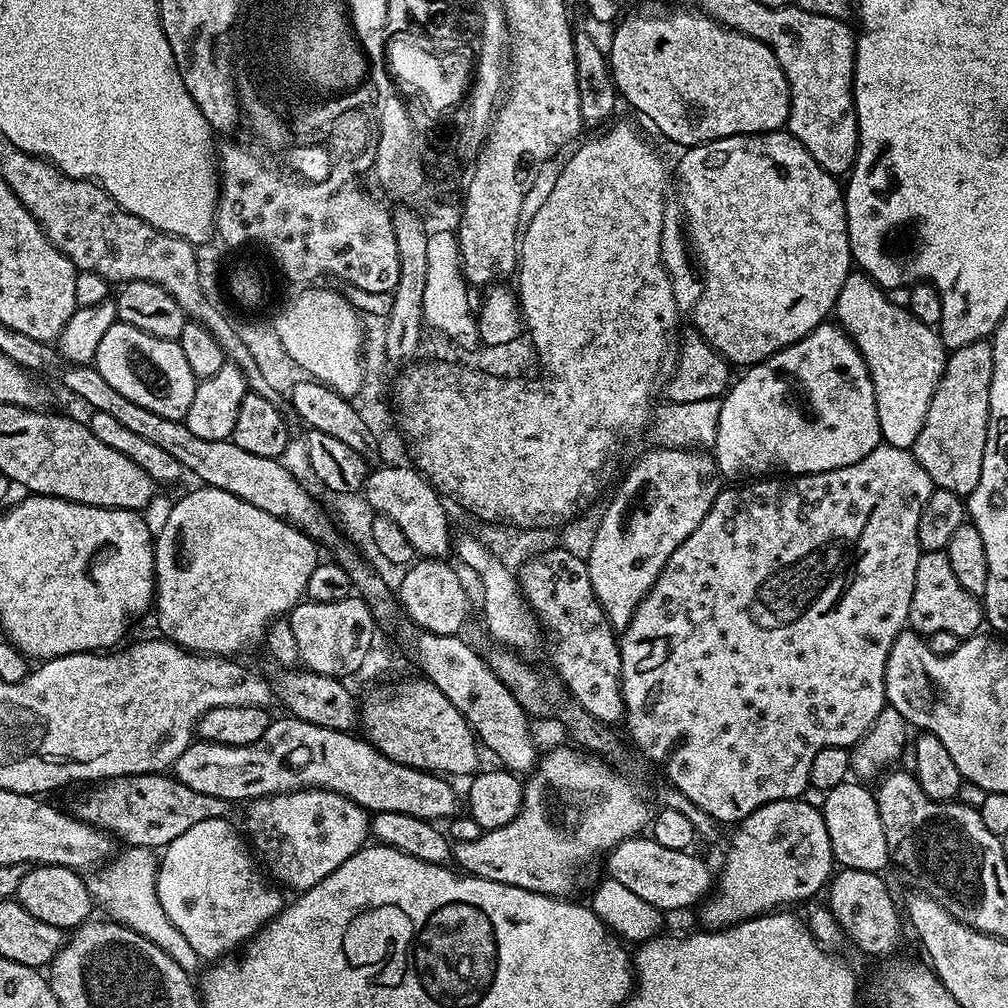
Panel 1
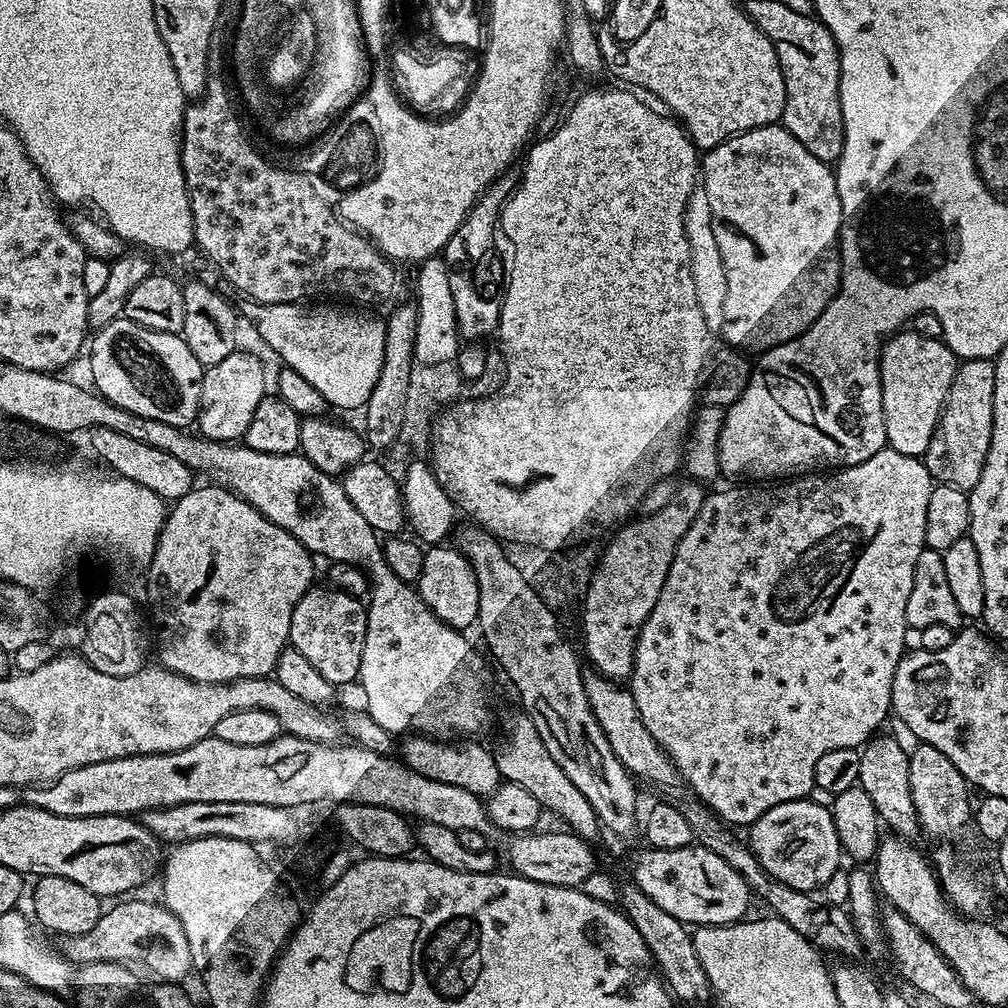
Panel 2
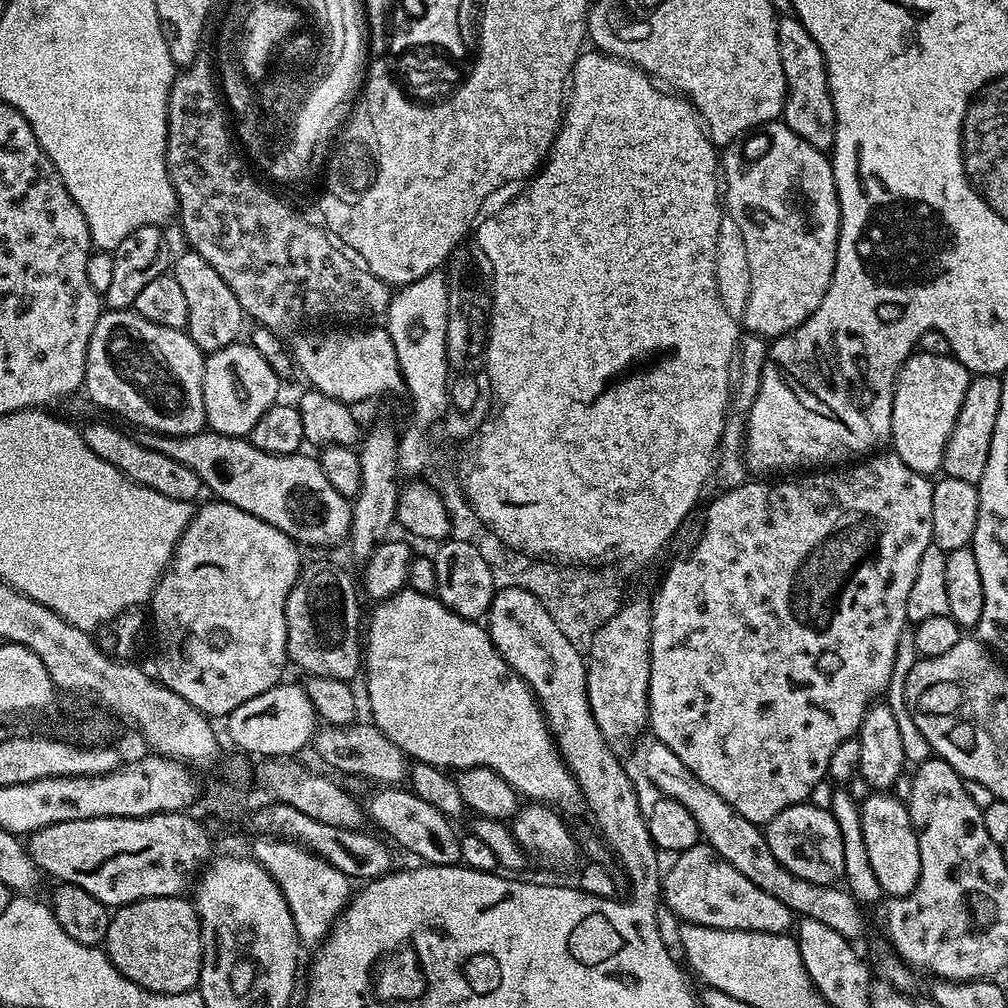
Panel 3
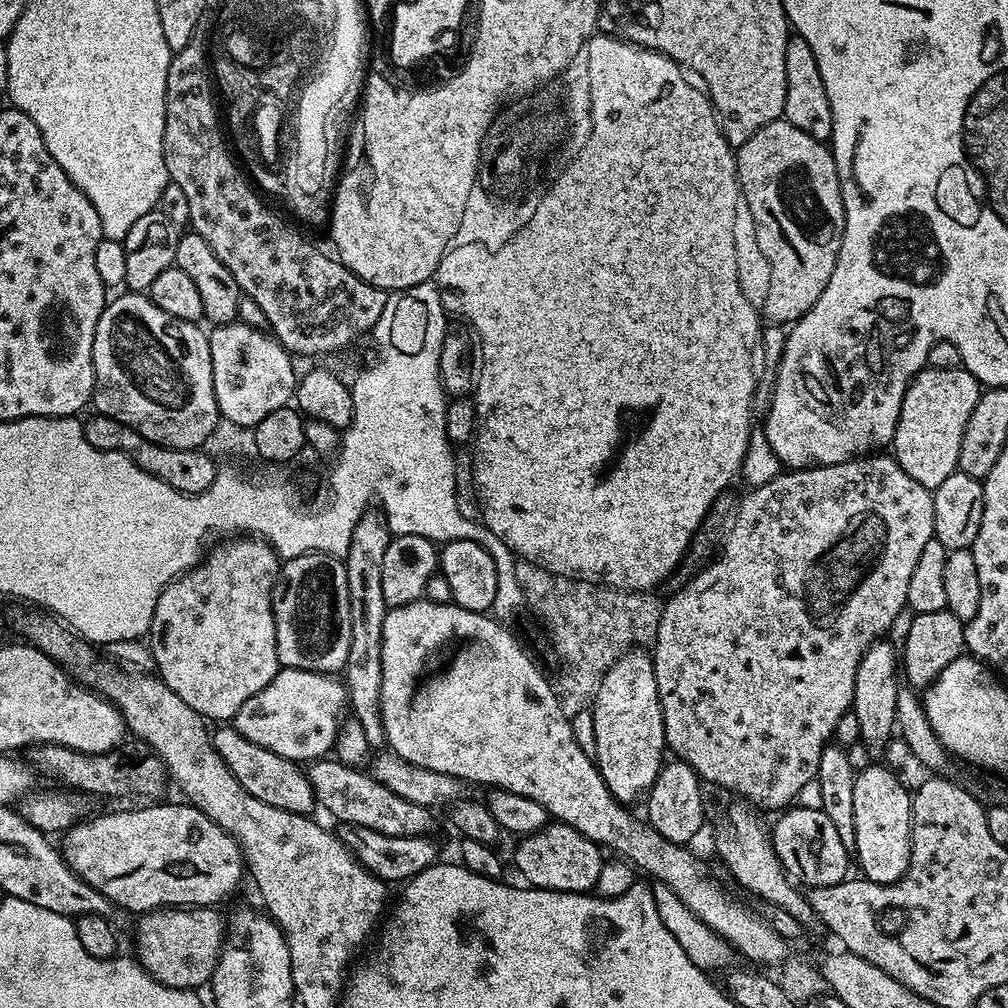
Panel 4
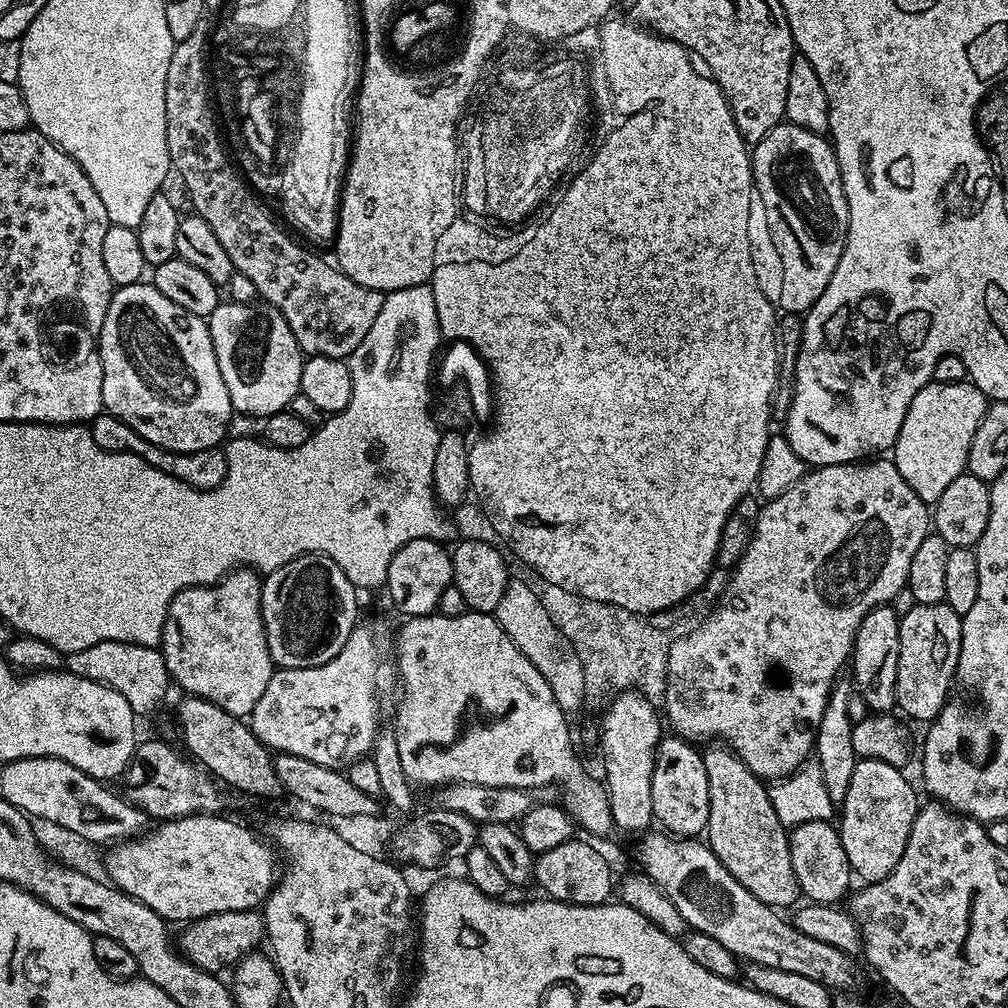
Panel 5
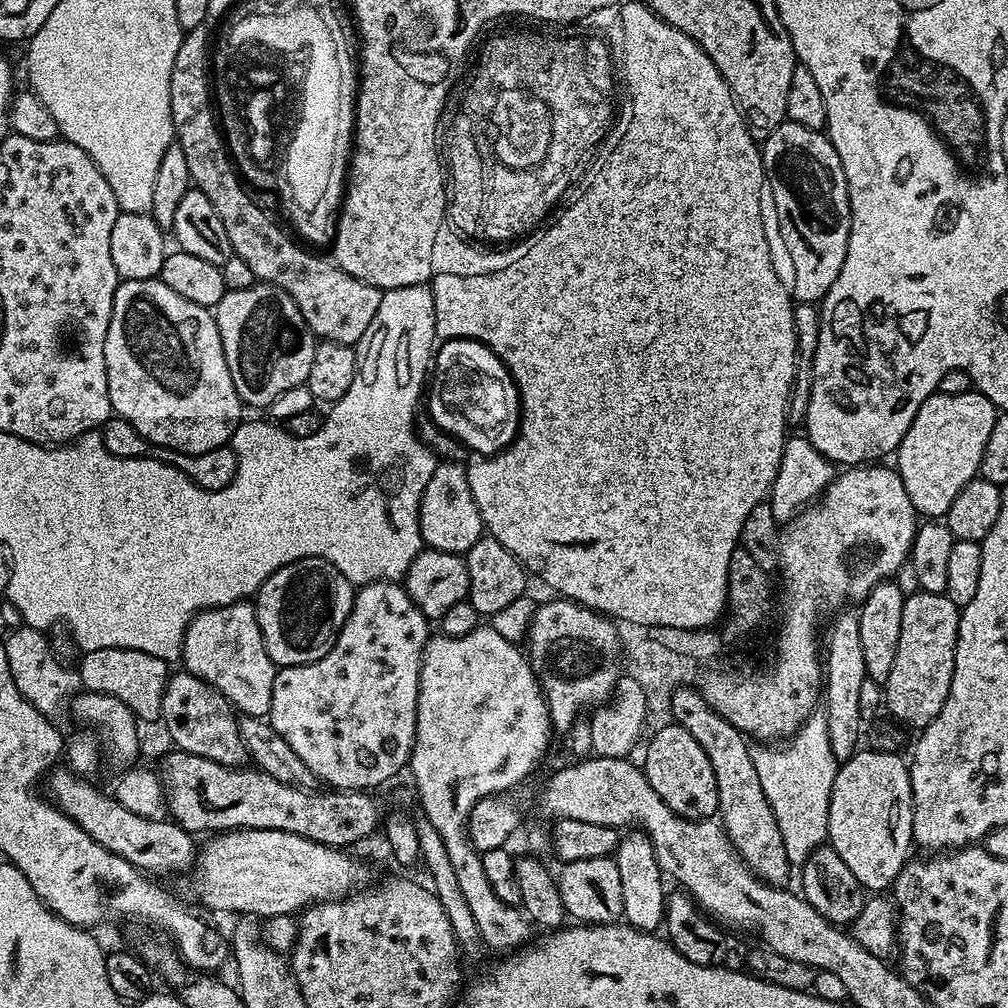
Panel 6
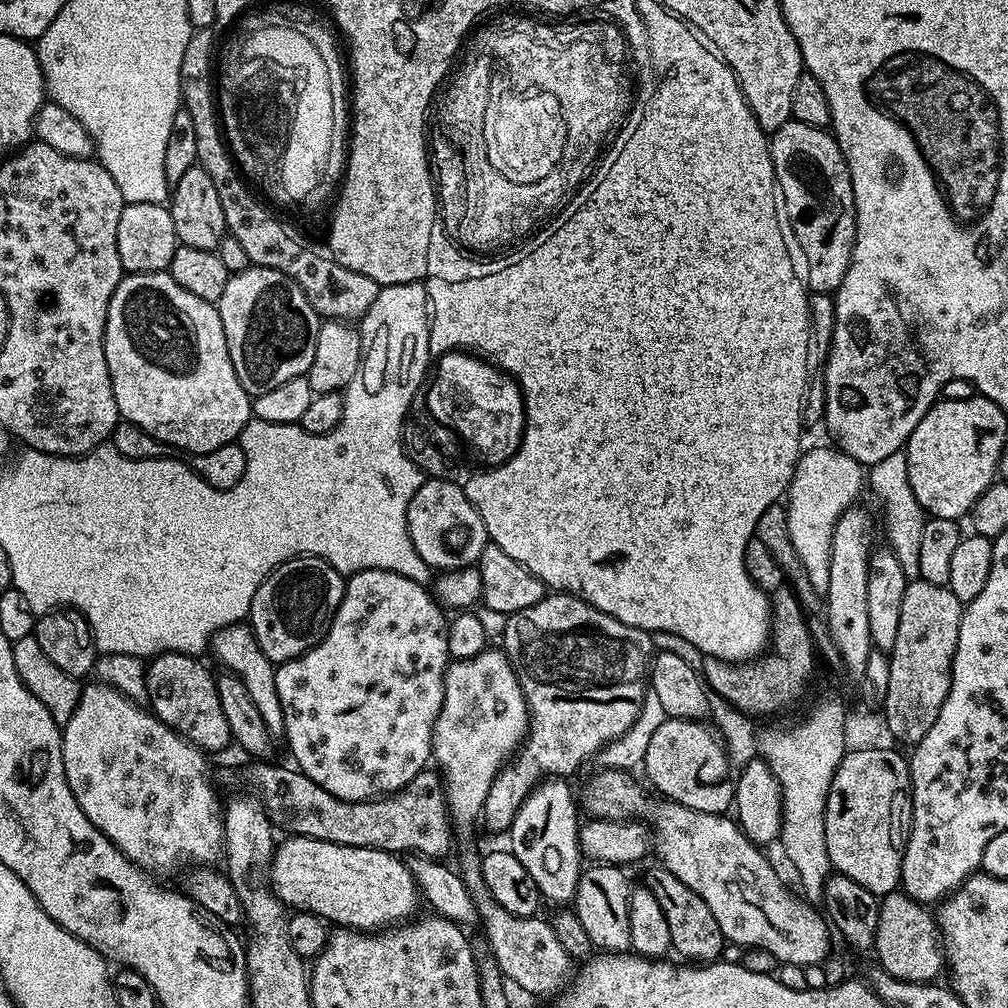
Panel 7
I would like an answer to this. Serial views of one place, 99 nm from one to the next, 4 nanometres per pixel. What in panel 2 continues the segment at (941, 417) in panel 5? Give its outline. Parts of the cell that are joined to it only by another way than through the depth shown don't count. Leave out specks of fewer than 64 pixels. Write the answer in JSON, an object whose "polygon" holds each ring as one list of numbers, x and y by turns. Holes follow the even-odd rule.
{"polygon":[[901,330,883,341,878,386,882,390,887,447,898,450,898,454,923,457,940,420,946,394,950,394,957,367,958,357,943,339,935,340,911,330]]}

